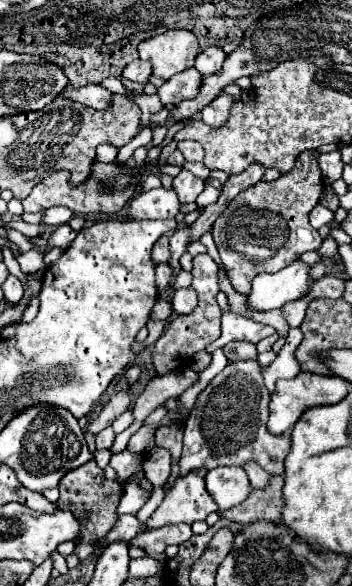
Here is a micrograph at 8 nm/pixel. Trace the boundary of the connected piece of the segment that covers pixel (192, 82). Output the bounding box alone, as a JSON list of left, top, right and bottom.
[158,67,200,105]

